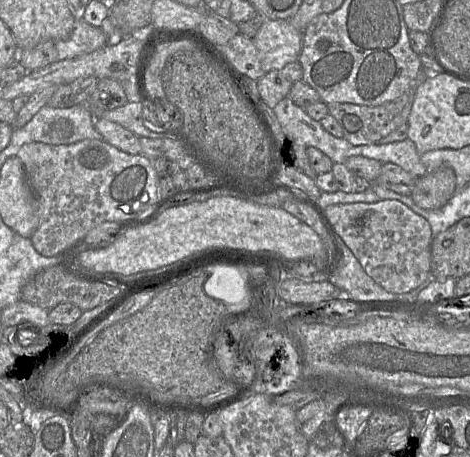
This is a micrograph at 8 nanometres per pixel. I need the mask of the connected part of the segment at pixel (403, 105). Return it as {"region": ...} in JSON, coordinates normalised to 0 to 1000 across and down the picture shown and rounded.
{"region":[[[900,149],[891,168],[851,212],[806,232],[777,232],[749,225],[704,225],[698,230],[700,249],[706,252],[730,287],[730,300],[753,319],[800,315],[809,304],[866,269],[883,206],[891,186],[906,173]]]}

